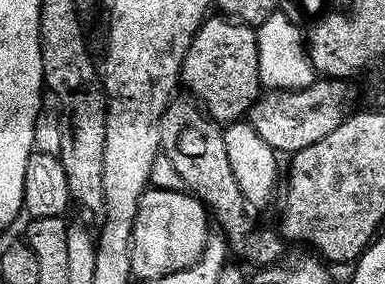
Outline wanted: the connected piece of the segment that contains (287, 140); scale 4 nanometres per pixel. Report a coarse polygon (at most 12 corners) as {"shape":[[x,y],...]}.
{"shape":[[346,81],[268,92],[249,124],[277,154],[300,153],[352,116]]}

